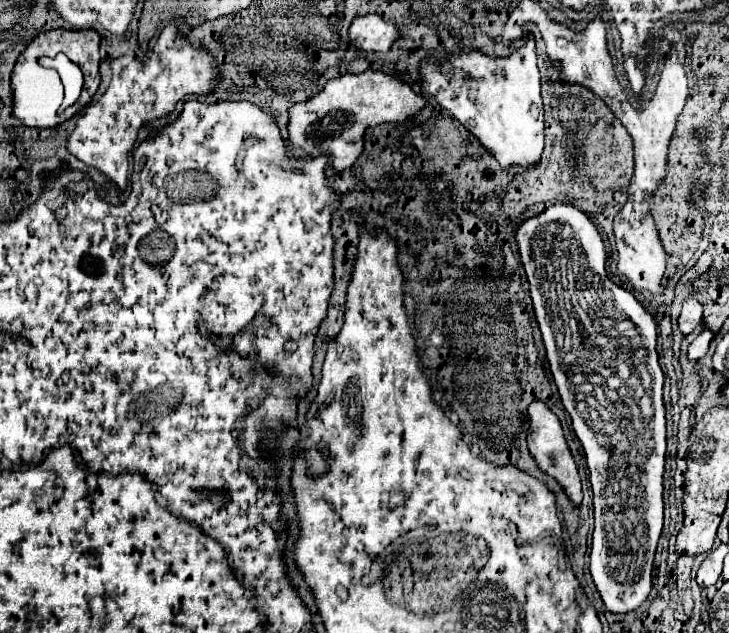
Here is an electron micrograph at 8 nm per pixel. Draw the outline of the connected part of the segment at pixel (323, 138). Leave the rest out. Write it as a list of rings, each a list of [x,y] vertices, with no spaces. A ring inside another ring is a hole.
[[[365,71],[365,73],[359,73],[359,75],[341,75],[333,81],[329,81],[325,85],[325,89],[321,93],[317,93],[313,99],[305,101],[305,103],[297,103],[291,107],[289,115],[289,145],[291,147],[299,147],[299,149],[307,149],[307,155],[309,157],[317,157],[317,155],[331,155],[331,161],[333,161],[333,169],[339,173],[339,171],[345,171],[349,169],[357,157],[363,153],[363,143],[365,143],[365,131],[369,127],[377,127],[381,123],[391,123],[391,125],[397,125],[397,127],[413,127],[415,125],[415,115],[425,107],[425,97],[415,93],[405,81],[393,77],[393,75],[387,75],[383,71]]]

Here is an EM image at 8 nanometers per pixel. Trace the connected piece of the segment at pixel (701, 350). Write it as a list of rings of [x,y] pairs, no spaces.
[[[705,327],[705,329],[697,335],[697,339],[689,345],[689,359],[691,359],[691,361],[701,359],[701,357],[707,353],[707,349],[709,349],[711,339],[713,339],[713,331]]]

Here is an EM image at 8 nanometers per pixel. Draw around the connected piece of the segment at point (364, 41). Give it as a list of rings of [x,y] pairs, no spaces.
[[[365,15],[355,17],[349,27],[351,43],[363,51],[379,51],[387,53],[393,43],[401,37],[395,23],[381,19],[379,15]]]

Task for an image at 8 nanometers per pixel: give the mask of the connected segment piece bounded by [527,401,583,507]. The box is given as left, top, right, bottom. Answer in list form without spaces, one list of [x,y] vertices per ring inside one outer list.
[[[533,401],[531,407],[529,407],[529,435],[527,435],[527,443],[529,443],[529,449],[531,449],[531,455],[535,457],[535,463],[537,467],[551,475],[559,485],[561,489],[567,493],[569,501],[579,507],[581,505],[581,479],[579,479],[579,471],[577,471],[577,463],[567,447],[567,441],[563,437],[563,429],[561,429],[561,423],[559,419],[555,417],[555,413],[543,403],[543,401]]]

